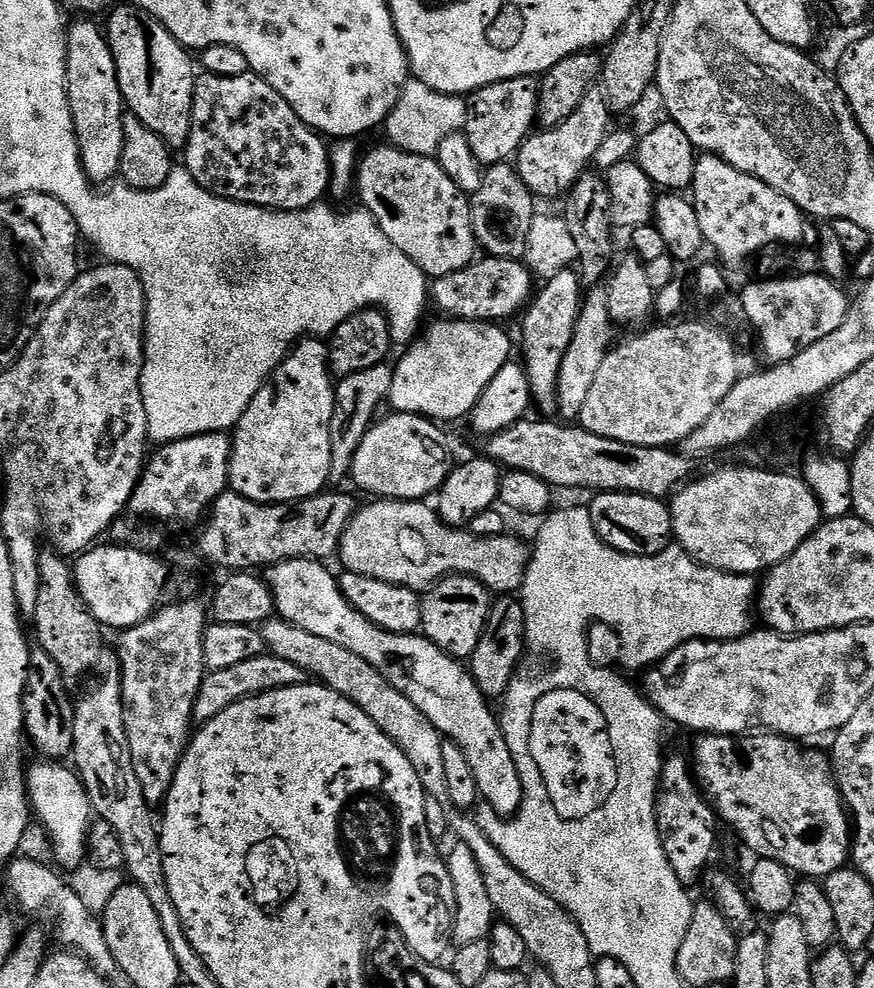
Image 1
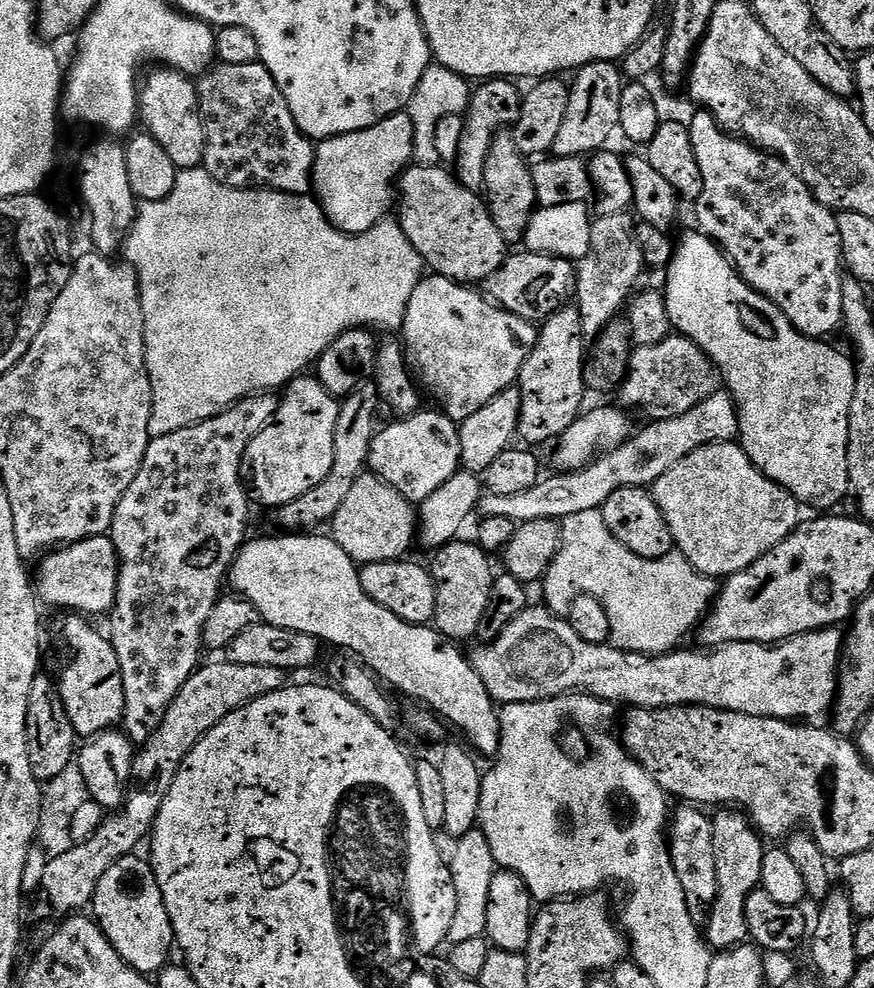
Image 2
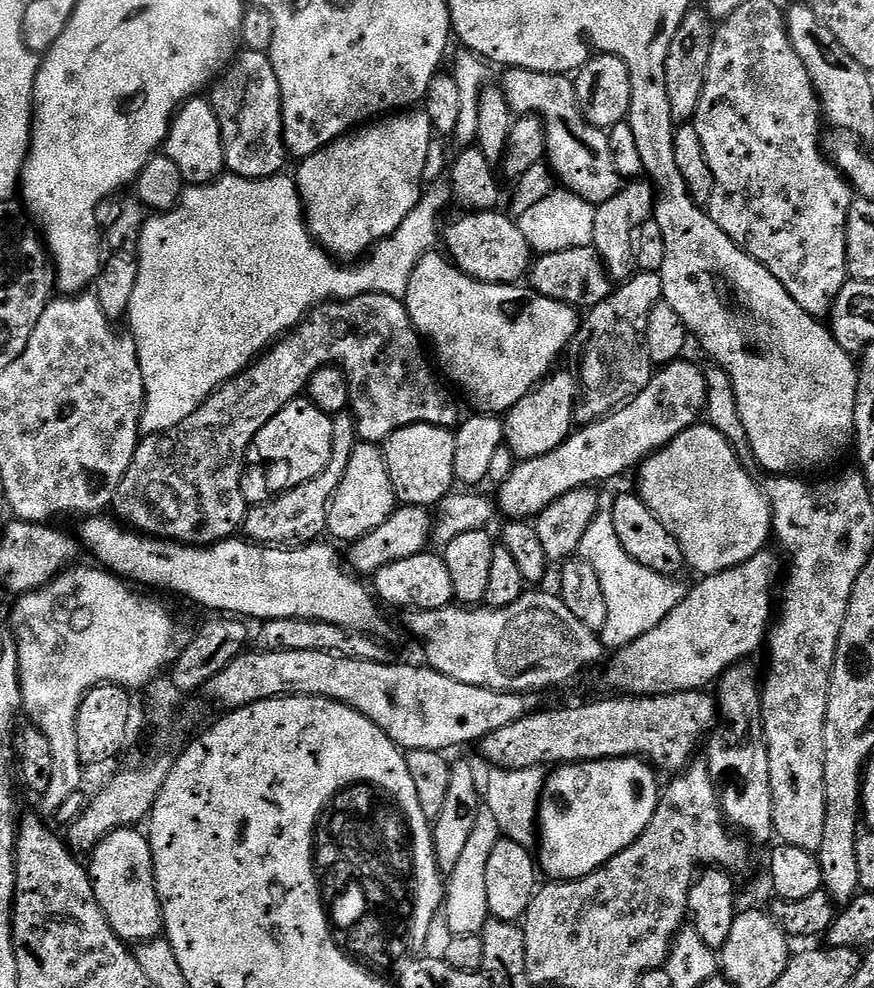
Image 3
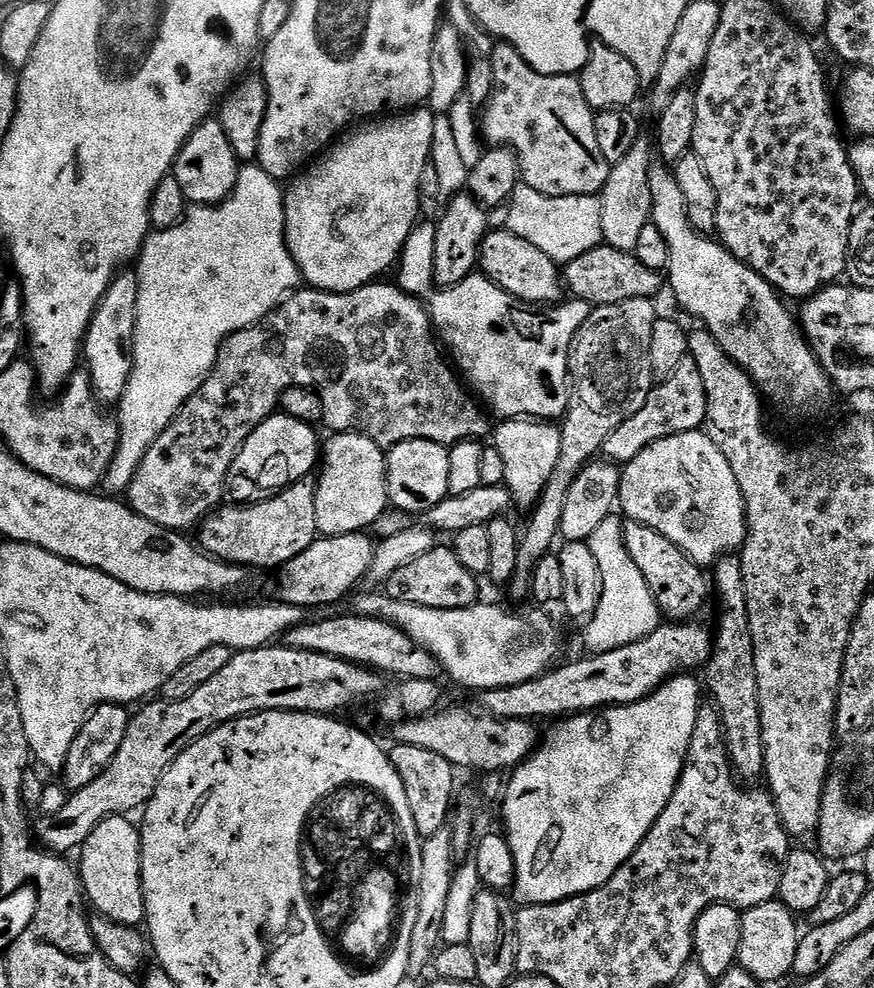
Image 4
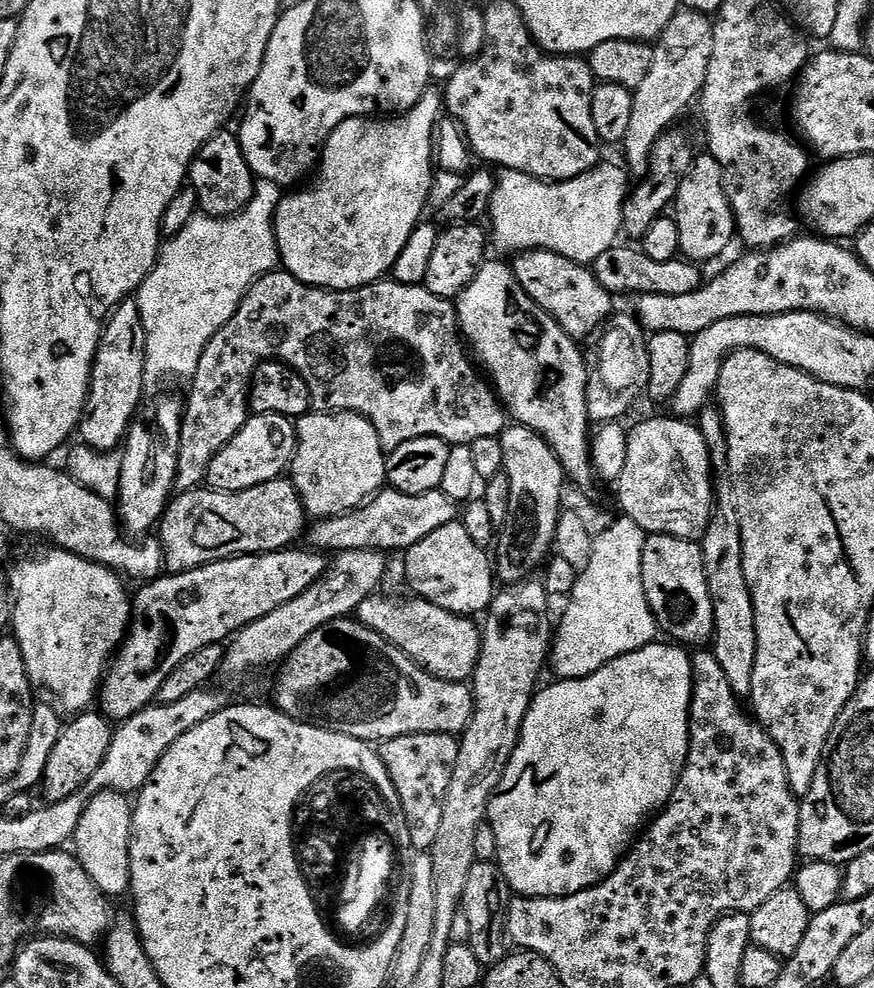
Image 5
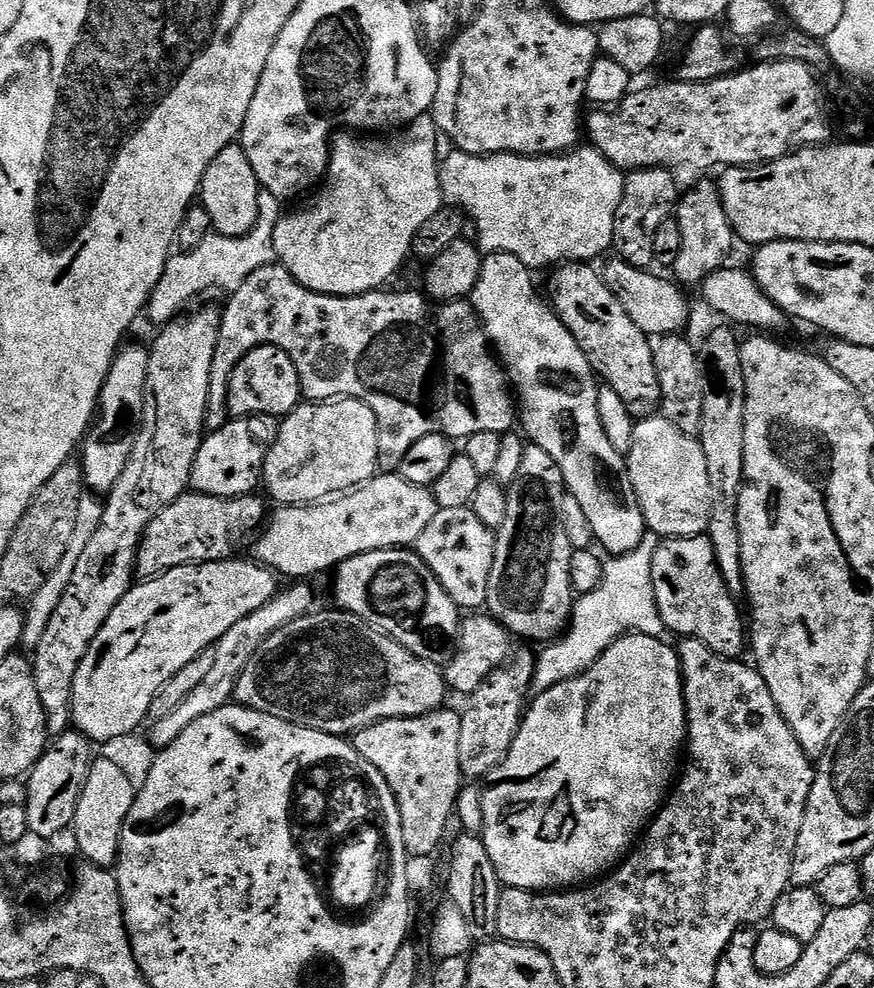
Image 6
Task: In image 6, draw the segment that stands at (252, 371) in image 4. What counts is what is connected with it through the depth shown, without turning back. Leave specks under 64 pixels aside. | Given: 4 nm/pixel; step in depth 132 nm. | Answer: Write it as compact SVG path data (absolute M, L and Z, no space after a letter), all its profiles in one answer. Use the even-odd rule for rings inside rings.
M273 262L254 270L242 286L238 286L231 293L228 305L223 305L220 313L220 329L218 330L218 346L214 346L214 366L210 366L210 394L206 398L206 418L205 425L209 429L215 430L227 424L230 419L228 410L228 379L238 366L238 362L250 350L254 350L263 344L278 346L290 354L294 366L300 375L300 391L309 401L327 402L337 398L347 398L350 400L361 400L363 404L368 404L370 410L374 410L376 415L376 425L380 427L380 462L379 471L384 474L392 474L397 471L410 446L427 436L447 436L453 441L460 442L465 438L473 436L475 432L498 432L506 433L513 431L518 420L518 408L514 403L514 392L510 387L510 381L488 339L484 333L484 325L481 324L479 316L471 303L464 300L453 300L451 302L433 302L427 295L416 292L388 292L389 290L377 290L374 292L363 292L360 296L324 296L320 292L310 290L302 286L290 275L287 270L278 262Z

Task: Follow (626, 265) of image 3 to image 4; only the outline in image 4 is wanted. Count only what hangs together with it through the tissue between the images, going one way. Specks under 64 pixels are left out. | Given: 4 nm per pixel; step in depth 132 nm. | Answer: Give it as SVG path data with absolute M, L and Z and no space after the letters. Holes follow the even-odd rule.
M641 134L638 142L630 146L626 158L612 165L612 173L606 182L604 191L598 199L602 206L603 243L610 248L623 252L635 253L638 246L638 234L646 230L652 218L652 170L654 161L654 144L648 141L648 136Z

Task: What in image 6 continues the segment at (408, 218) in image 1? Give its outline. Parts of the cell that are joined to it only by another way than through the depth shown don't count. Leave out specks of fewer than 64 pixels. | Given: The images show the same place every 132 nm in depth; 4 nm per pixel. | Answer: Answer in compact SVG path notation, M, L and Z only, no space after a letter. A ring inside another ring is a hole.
M568 262L555 269L550 304L556 316L570 330L582 354L590 362L593 372L607 387L612 388L626 402L626 410L634 418L657 415L660 407L658 370L654 370L652 340L622 310L622 302L610 294L603 275L591 263Z

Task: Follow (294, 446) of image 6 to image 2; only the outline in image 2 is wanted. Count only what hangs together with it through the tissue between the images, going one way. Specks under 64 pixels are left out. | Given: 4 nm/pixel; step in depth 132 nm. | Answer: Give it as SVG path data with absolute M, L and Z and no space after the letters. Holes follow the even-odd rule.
M365 474L354 482L350 495L343 500L342 506L338 506L338 514L330 521L330 535L357 565L399 560L409 555L412 544L414 548L418 536L418 512L413 501L398 494L394 486L378 476Z

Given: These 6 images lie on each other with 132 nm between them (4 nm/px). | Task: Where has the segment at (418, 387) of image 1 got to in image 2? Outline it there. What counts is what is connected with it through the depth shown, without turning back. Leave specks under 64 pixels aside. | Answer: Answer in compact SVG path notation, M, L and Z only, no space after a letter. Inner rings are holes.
M428 274L410 294L410 306L402 329L402 343L406 359L414 369L419 383L437 400L445 416L457 422L470 418L474 410L482 410L499 392L513 387L519 381L520 371L528 353L536 345L538 328L531 320L523 320L493 304L483 291L472 286L456 283L455 280Z

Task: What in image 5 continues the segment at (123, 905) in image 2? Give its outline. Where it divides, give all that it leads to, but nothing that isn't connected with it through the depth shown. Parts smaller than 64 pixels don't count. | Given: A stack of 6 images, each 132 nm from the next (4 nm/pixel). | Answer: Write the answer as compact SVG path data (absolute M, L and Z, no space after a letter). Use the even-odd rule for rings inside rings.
M99 792L93 797L74 837L74 855L82 862L82 870L90 874L94 886L109 898L117 898L132 887L130 874L130 846L132 845L132 814L134 804L123 792Z

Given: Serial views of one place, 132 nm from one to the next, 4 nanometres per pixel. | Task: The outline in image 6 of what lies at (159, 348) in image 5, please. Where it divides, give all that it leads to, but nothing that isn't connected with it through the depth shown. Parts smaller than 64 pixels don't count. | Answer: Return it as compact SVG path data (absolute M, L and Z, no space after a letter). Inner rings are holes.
M261 191L260 193L260 217L247 236L222 236L213 234L207 236L194 250L189 252L177 251L169 255L168 264L164 268L162 278L158 286L152 292L148 300L146 316L163 326L175 320L189 307L191 300L199 298L203 292L211 288L228 288L234 290L254 274L262 266L273 263L276 260L274 250L274 226L282 215L282 204L274 198L274 194Z

